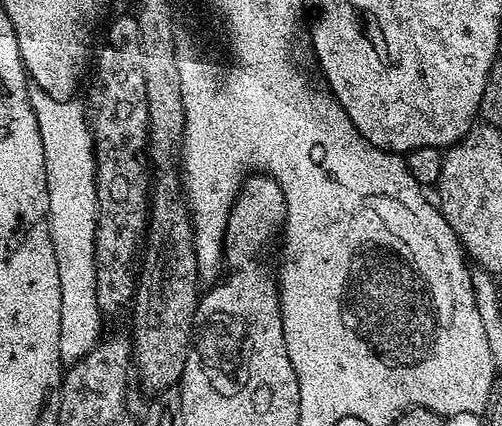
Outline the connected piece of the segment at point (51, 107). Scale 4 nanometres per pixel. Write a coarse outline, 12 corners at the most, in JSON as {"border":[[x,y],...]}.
{"border":[[29,85],[63,298],[62,365],[102,339],[84,107]]}

